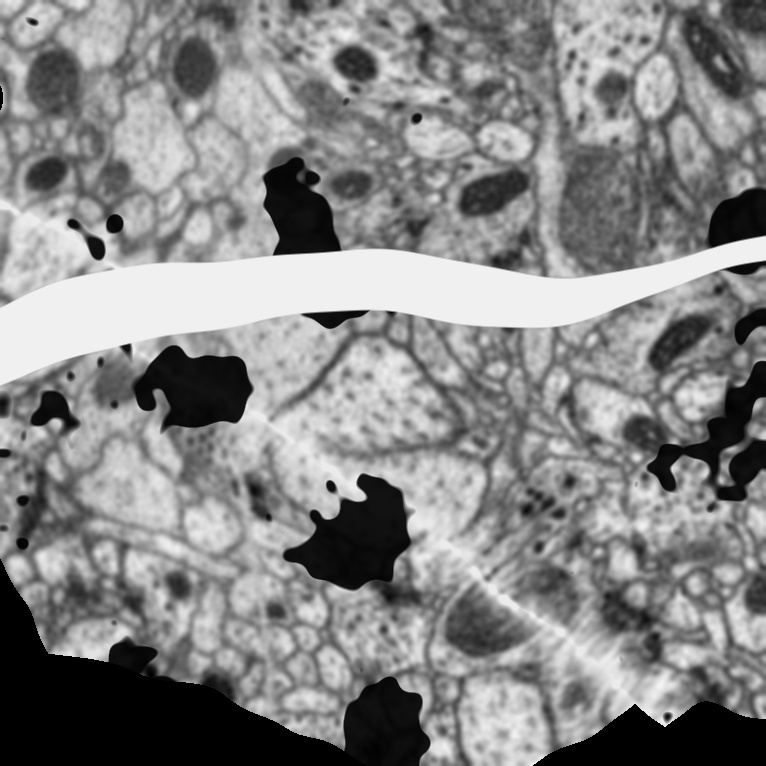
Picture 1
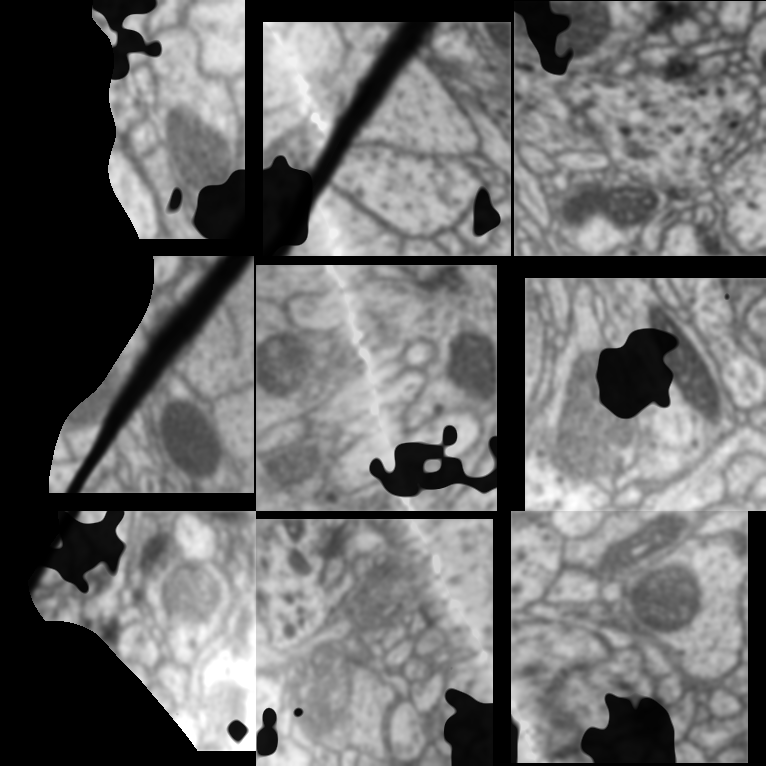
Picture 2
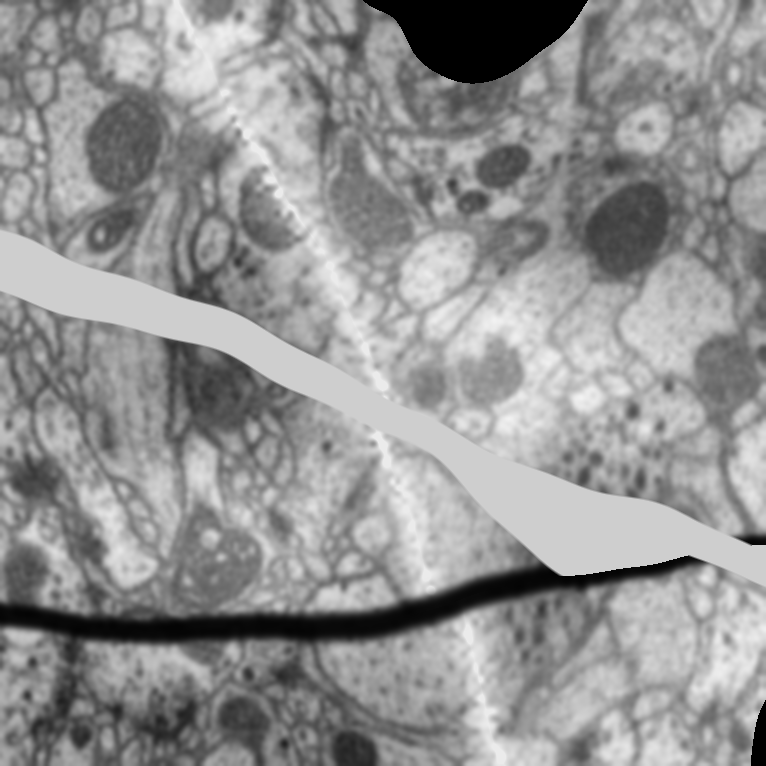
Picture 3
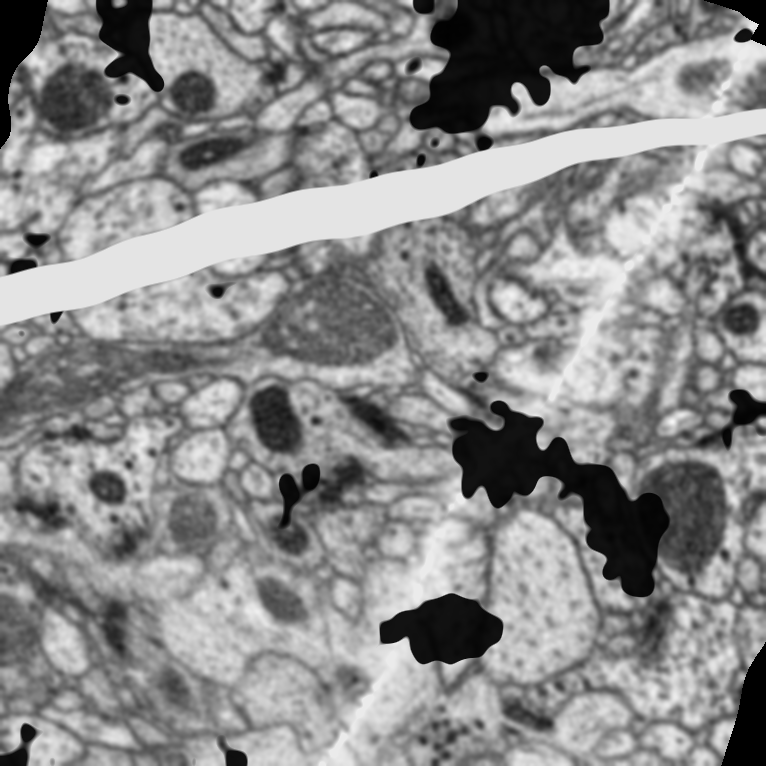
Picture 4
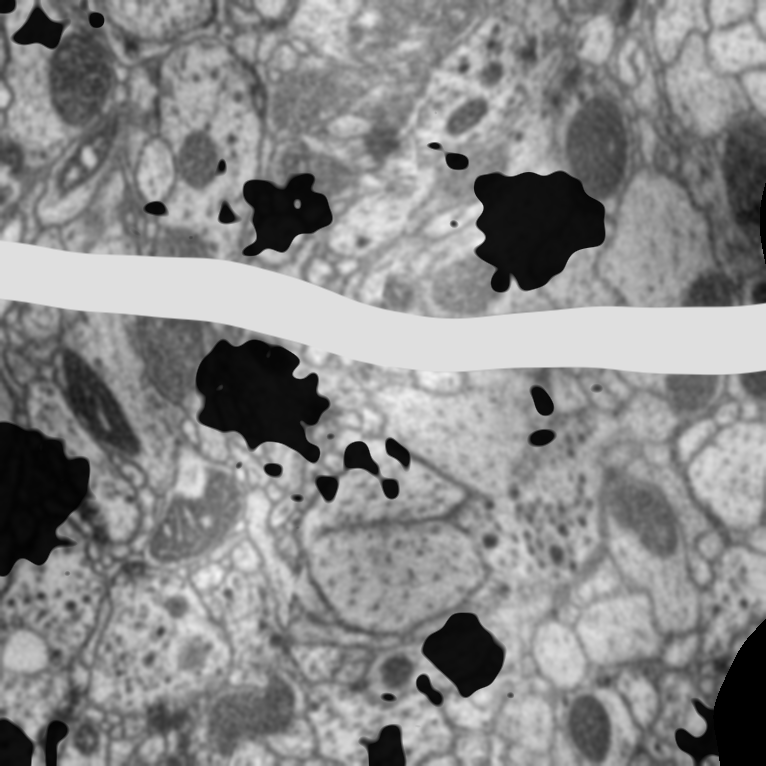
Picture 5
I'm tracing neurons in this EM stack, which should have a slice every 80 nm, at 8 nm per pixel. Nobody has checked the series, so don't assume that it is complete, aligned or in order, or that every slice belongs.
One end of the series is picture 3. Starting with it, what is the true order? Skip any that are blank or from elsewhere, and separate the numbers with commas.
3, 5, 2, 1, 4

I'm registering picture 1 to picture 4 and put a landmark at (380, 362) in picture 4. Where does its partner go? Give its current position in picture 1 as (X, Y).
(569, 261)

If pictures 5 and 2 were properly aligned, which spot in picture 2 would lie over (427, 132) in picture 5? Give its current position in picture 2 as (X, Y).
(319, 523)

